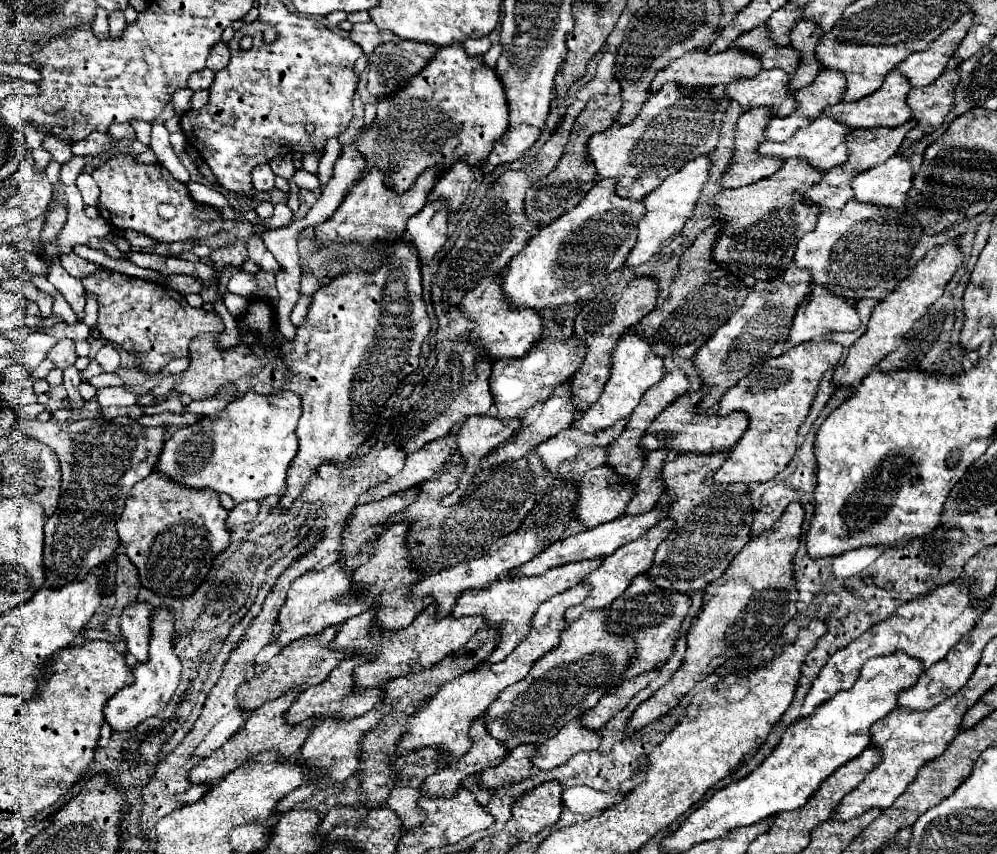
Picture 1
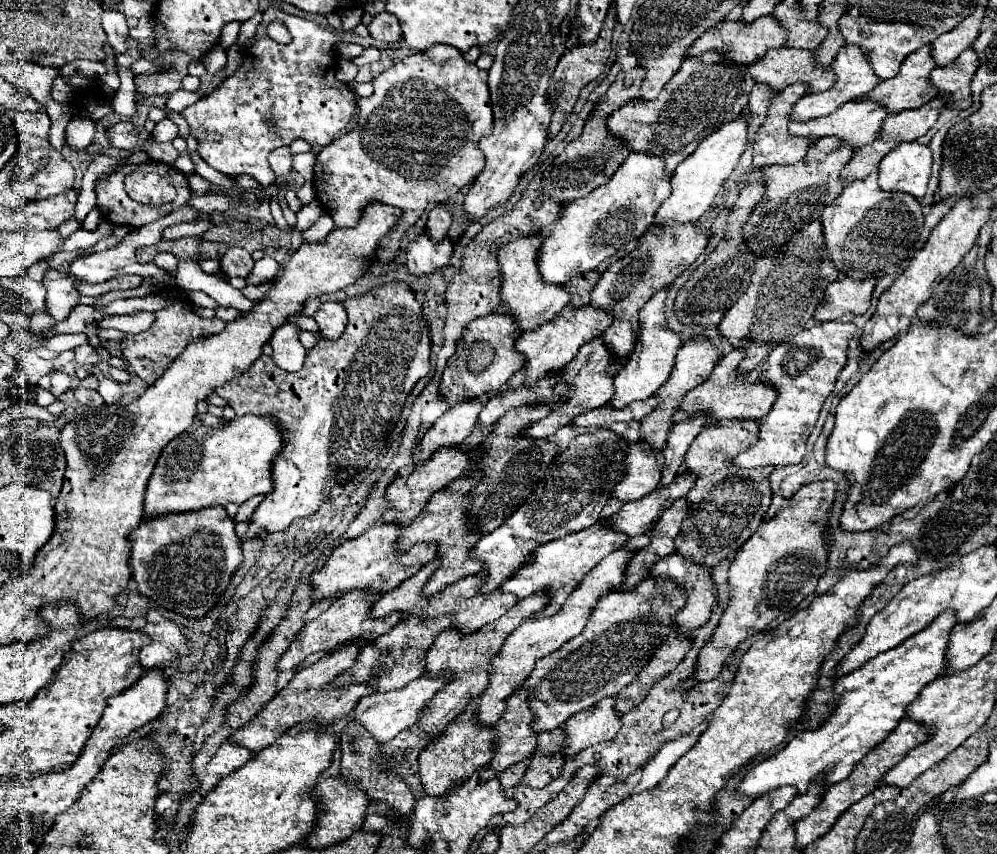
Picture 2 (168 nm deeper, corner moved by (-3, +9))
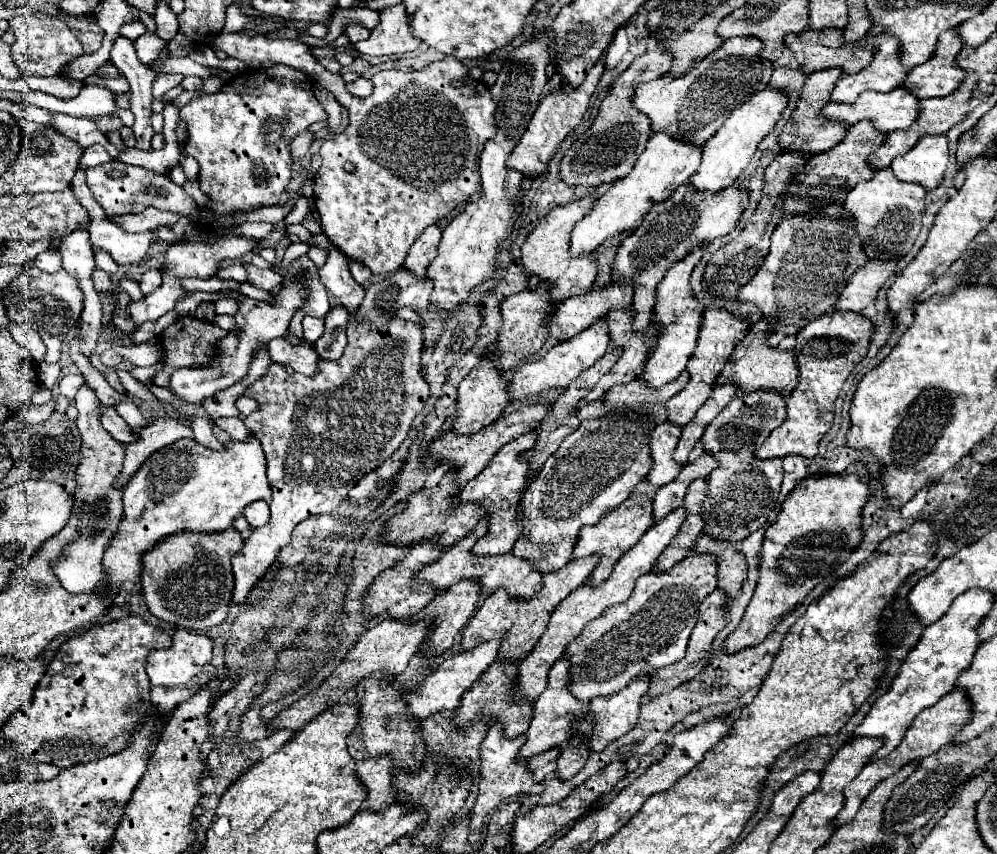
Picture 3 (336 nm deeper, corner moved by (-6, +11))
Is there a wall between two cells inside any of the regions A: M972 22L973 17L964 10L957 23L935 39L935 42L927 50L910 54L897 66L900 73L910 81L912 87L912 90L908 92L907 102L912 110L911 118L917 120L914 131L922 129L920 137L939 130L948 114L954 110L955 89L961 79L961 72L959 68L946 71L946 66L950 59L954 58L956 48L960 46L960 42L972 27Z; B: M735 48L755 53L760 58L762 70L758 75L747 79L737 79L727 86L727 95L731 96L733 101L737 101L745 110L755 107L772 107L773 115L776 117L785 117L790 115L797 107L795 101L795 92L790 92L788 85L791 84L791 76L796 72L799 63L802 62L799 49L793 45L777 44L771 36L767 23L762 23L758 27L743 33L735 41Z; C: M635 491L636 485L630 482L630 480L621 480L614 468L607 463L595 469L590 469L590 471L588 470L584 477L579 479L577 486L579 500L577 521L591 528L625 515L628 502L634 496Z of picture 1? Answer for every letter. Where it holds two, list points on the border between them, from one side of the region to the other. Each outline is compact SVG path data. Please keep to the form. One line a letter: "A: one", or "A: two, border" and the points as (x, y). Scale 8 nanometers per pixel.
A: two, border (945, 71), (933, 82), (912, 88)
B: two, border (763, 70), (782, 68), (790, 76)
C: one

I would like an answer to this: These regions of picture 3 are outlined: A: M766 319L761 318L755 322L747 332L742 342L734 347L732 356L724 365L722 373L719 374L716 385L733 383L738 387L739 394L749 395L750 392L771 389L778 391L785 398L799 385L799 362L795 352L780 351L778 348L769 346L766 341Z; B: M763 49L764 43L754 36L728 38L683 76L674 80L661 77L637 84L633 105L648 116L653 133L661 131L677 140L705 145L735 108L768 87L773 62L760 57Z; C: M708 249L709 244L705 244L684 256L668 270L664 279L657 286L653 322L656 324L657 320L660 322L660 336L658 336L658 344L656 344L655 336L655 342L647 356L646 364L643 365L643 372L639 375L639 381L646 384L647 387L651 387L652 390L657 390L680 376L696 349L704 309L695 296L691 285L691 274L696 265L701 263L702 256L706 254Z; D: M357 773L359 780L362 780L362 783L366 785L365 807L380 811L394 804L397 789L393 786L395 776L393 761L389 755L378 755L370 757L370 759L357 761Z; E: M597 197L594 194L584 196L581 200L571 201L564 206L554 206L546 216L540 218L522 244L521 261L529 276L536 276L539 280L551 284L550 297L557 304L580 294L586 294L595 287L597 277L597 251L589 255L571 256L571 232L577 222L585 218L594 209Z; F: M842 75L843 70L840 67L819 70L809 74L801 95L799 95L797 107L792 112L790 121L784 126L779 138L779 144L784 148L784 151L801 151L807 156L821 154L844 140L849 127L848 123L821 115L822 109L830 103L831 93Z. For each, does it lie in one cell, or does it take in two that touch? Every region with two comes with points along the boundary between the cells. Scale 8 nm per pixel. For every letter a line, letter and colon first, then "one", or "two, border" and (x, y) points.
A: one
B: one
C: one
D: one
E: one
F: one

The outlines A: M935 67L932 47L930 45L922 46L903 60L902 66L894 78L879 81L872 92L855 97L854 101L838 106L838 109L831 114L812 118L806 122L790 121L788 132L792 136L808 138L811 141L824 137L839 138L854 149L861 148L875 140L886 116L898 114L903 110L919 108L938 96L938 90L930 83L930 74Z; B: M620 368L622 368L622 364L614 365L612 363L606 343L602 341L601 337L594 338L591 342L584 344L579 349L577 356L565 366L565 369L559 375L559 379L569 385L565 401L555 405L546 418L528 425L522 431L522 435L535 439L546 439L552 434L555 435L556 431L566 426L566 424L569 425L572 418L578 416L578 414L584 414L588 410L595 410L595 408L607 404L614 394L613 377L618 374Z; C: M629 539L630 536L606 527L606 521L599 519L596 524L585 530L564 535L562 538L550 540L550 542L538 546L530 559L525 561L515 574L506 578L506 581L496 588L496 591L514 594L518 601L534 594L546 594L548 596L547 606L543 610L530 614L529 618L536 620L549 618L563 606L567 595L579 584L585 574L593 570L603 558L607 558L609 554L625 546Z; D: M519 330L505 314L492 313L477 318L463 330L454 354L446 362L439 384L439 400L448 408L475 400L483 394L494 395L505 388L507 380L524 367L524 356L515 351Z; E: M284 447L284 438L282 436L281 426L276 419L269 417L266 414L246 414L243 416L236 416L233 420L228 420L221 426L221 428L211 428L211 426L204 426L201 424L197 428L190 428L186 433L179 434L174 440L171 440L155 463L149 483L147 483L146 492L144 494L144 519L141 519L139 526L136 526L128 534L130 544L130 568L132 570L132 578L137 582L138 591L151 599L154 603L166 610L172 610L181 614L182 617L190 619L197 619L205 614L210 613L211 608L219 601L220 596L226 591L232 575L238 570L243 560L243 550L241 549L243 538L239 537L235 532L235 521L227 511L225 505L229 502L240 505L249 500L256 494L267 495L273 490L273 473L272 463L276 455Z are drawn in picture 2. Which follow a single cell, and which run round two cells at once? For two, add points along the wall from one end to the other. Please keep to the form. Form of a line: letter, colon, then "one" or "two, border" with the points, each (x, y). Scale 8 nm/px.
A: two, border (854, 101), (862, 101), (864, 99), (877, 101), (888, 114)
B: one
C: one
D: one
E: two, border (223, 507), (215, 504), (206, 508), (185, 512), (170, 512), (158, 516), (144, 517)

